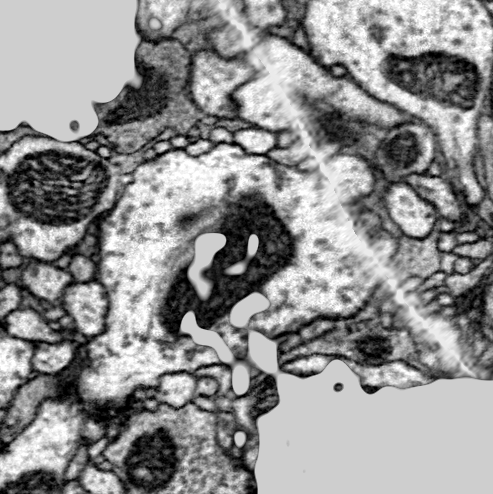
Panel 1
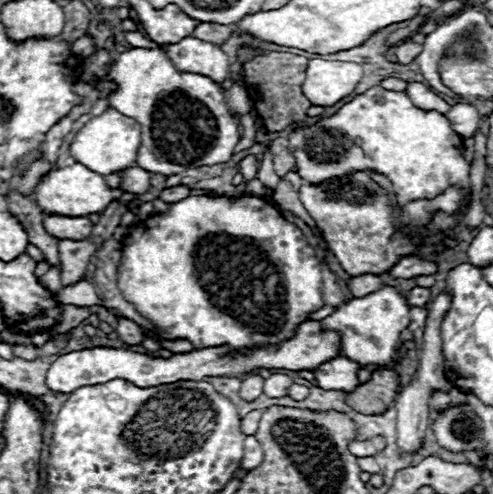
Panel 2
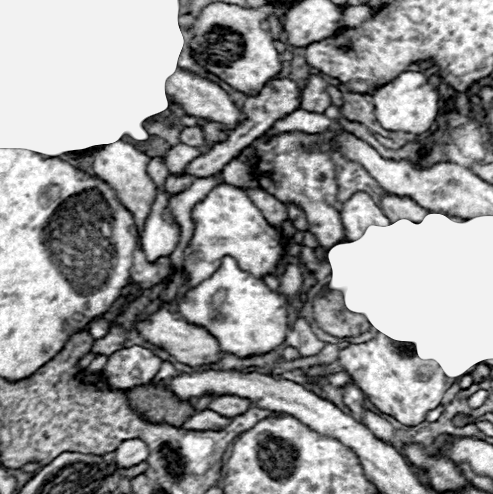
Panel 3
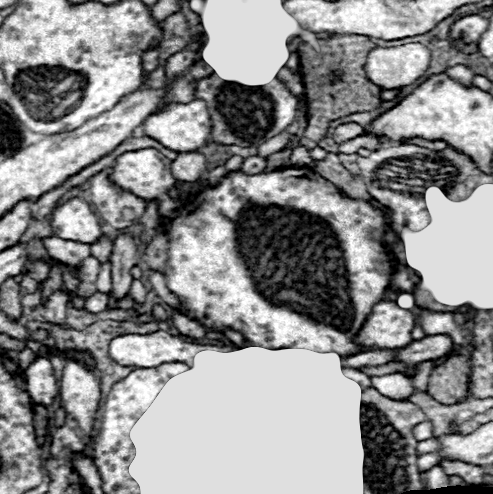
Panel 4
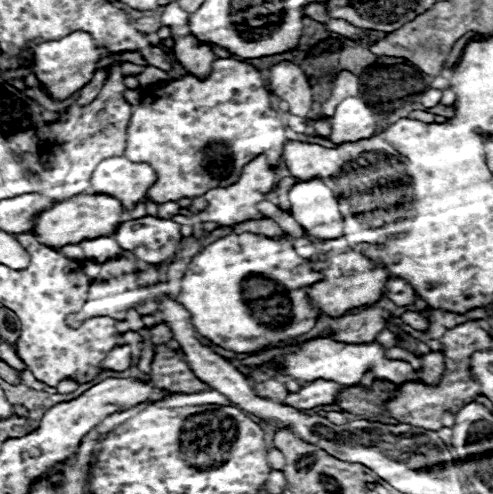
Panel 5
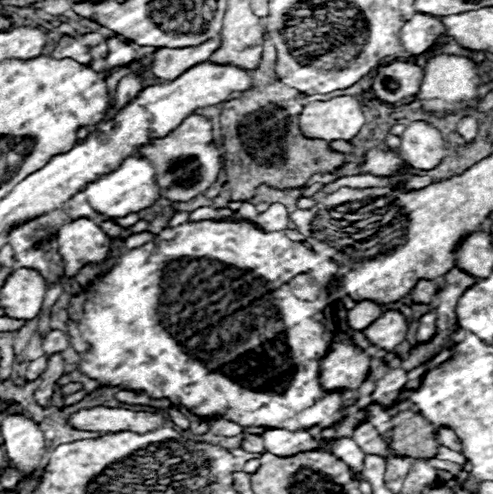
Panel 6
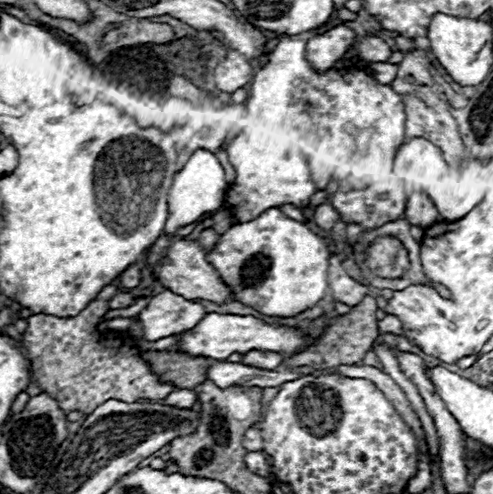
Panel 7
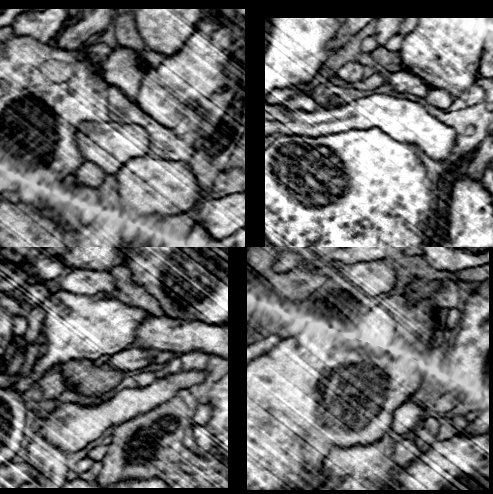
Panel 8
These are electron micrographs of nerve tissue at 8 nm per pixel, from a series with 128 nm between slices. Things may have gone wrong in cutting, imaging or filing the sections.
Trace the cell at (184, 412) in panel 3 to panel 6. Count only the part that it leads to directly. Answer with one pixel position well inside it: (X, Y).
(412, 437)

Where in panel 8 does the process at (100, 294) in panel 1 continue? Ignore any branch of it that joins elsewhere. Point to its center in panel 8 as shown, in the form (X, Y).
(407, 122)

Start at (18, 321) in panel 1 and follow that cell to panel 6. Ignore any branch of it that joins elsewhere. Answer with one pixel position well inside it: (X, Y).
(388, 388)

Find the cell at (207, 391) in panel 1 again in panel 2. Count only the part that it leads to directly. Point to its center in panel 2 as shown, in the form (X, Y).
(252, 389)

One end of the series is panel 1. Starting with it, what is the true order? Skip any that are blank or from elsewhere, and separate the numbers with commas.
1, 6, 4, 2, 8, 5, 7, 3

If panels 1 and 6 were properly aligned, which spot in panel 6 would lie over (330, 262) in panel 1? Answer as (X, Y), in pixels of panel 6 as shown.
(112, 344)

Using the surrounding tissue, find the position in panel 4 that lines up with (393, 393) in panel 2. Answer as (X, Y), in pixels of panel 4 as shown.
(448, 376)

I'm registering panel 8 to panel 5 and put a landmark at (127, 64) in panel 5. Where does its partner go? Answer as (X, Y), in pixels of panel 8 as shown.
(112, 35)

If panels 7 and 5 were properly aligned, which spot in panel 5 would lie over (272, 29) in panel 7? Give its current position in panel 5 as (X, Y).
(250, 47)

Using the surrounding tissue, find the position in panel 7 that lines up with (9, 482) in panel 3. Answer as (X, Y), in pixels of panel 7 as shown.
(50, 432)

